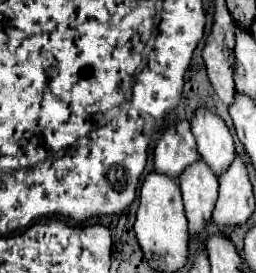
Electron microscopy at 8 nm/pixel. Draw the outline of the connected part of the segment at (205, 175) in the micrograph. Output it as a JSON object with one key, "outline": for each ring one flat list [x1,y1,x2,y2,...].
{"outline":[[204,158,190,164,190,168,180,174,180,190,184,198,186,218,190,222,190,234,204,234,204,224,210,222,212,210,218,196,218,178,212,168,204,162]]}

